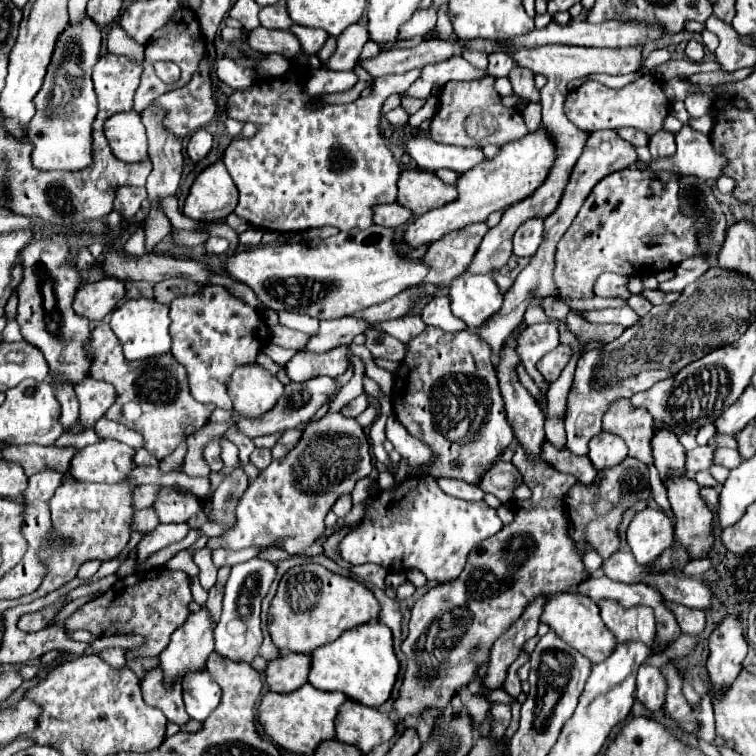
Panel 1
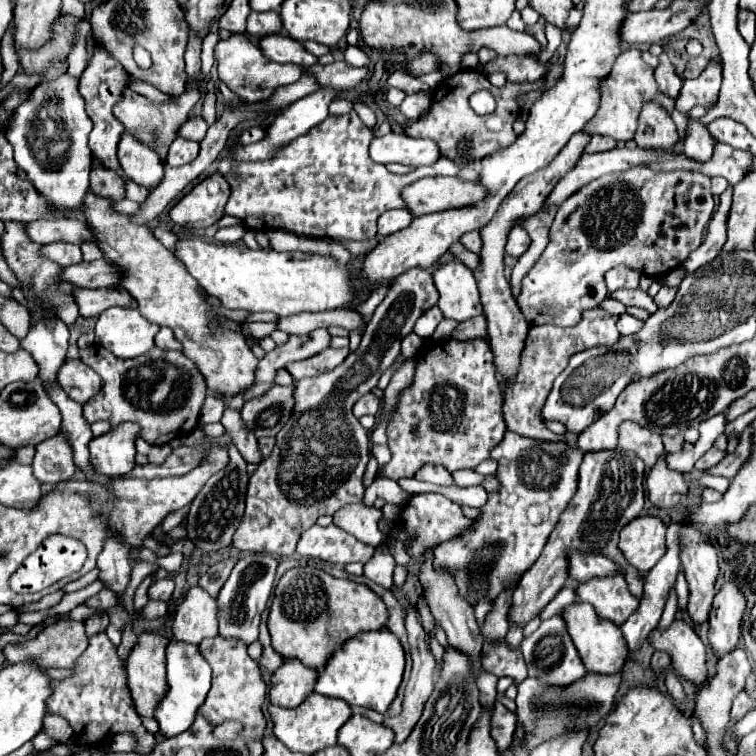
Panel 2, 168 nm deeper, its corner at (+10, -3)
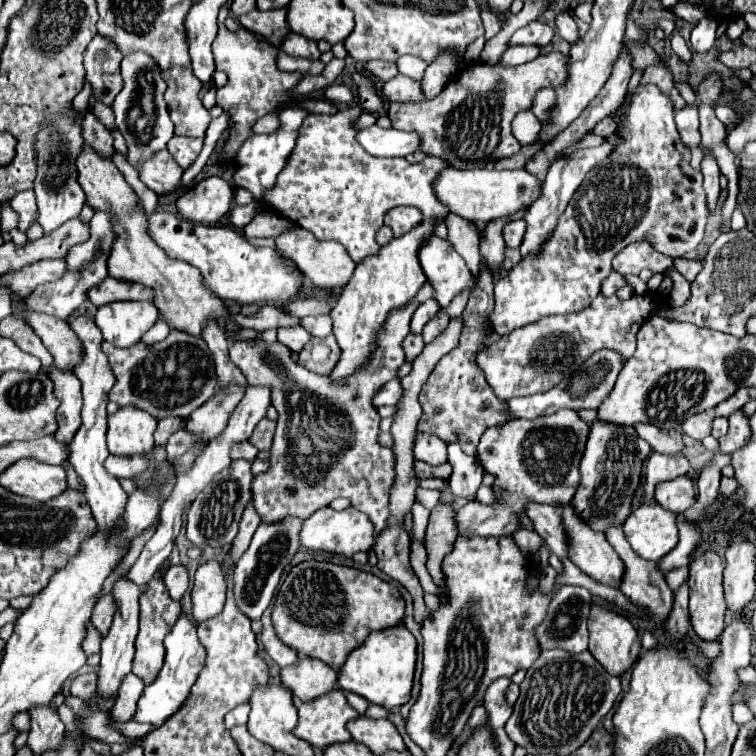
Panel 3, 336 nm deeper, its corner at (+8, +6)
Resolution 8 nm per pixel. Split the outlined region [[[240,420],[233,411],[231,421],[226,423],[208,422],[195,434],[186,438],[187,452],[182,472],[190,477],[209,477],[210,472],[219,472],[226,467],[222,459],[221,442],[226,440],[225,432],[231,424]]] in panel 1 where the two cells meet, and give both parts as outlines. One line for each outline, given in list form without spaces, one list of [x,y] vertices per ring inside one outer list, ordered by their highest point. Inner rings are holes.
[[[233,411],[231,421],[226,423],[208,422],[203,427],[200,427],[195,434],[186,438],[187,452],[184,463],[181,466],[182,472],[190,477],[209,477],[210,470],[209,463],[205,459],[205,446],[213,440],[213,438],[220,435],[225,435],[227,429],[235,421],[240,420],[240,416]]]
[[[220,435],[213,438],[207,446],[205,446],[205,459],[209,463],[210,470],[213,472],[219,472],[226,467],[224,460],[222,459],[222,445],[221,442],[226,440],[226,435]]]

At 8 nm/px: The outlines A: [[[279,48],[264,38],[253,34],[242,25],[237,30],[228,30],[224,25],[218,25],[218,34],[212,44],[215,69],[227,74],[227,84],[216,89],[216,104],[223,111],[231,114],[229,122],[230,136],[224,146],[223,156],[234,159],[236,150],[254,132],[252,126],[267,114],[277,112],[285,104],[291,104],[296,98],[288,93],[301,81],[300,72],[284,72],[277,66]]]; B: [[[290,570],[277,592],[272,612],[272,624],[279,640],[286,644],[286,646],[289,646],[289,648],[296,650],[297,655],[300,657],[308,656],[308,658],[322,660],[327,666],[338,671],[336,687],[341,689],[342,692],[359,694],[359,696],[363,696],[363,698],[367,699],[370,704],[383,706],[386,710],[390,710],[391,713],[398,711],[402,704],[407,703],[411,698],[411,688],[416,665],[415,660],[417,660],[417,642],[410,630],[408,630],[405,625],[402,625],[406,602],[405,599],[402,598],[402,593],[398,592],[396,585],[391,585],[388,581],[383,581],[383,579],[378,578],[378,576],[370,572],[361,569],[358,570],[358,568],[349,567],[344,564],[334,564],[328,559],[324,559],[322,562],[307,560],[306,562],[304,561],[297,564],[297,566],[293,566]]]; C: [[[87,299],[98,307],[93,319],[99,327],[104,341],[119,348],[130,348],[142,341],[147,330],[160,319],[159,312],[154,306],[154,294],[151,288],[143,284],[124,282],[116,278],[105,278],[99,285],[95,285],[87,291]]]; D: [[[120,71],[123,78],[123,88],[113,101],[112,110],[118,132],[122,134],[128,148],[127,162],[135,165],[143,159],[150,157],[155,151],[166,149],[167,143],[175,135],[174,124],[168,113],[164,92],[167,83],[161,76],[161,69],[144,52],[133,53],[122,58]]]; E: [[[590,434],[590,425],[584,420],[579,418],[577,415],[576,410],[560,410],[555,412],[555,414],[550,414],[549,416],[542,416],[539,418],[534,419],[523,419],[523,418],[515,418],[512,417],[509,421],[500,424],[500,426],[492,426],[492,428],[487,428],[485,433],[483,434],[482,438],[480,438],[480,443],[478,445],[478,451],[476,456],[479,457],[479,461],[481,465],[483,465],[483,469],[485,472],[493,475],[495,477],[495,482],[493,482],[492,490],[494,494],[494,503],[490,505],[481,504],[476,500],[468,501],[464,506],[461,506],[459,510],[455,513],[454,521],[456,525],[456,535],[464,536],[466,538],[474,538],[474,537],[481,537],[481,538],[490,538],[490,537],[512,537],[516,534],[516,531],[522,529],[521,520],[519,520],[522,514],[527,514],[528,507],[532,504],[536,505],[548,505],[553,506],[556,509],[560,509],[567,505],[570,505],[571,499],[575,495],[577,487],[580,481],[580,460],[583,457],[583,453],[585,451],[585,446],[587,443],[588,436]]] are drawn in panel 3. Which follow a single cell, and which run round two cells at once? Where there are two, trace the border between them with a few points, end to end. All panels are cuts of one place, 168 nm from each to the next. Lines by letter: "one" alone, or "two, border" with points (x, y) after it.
A: one
B: two, border (401, 623), (372, 631), (346, 656), (338, 671)
C: two, border (152, 302), (150, 300), (126, 299), (110, 301), (98, 307)
D: one
E: one

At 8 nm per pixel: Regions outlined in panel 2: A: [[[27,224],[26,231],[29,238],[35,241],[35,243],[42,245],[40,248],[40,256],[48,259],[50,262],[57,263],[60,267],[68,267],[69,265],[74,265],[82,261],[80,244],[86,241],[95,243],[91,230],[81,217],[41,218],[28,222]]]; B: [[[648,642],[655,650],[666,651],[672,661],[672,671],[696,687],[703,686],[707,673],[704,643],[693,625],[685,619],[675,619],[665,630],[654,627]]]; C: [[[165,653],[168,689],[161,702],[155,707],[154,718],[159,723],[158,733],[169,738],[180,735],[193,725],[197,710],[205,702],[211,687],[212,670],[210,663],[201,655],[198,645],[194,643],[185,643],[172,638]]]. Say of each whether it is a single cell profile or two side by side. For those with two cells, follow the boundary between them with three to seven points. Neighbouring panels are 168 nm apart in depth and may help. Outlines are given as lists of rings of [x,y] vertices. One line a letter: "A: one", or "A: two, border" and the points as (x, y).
A: two, border (79, 245), (64, 240), (56, 240), (45, 243), (42, 246)
B: one
C: one

